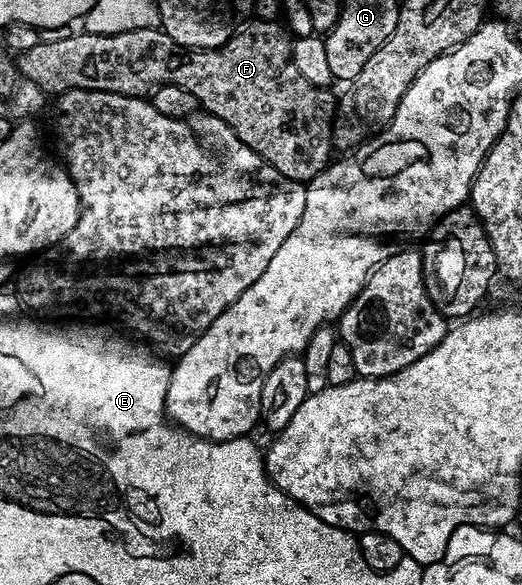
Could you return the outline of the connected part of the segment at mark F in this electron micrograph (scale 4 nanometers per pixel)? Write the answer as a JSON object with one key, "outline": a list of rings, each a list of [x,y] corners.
{"outline":[[[251,20],[245,30],[234,32],[227,43],[218,49],[187,49],[175,43],[164,29],[136,29],[103,35],[88,31],[75,31],[69,39],[55,43],[40,42],[31,51],[16,58],[18,74],[25,77],[37,89],[60,95],[72,89],[107,91],[128,97],[141,97],[158,85],[183,87],[195,95],[198,106],[213,117],[223,119],[231,131],[251,151],[255,151],[271,167],[292,181],[308,183],[330,164],[333,148],[333,117],[337,114],[337,102],[328,88],[313,86],[296,70],[292,61],[291,37],[276,20]]]}

